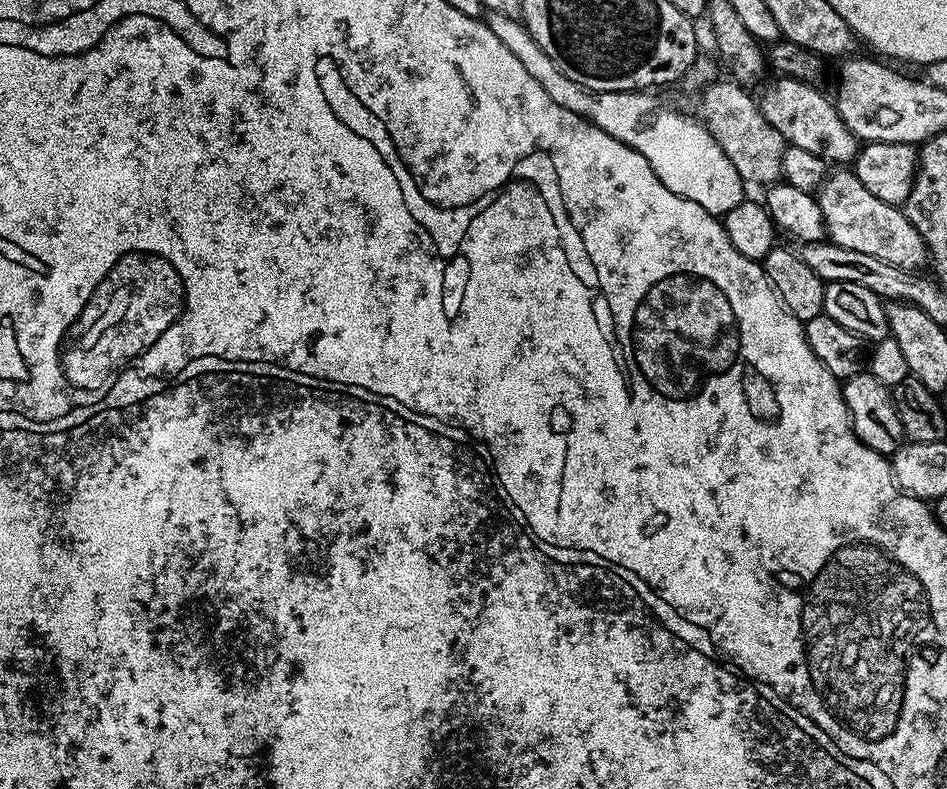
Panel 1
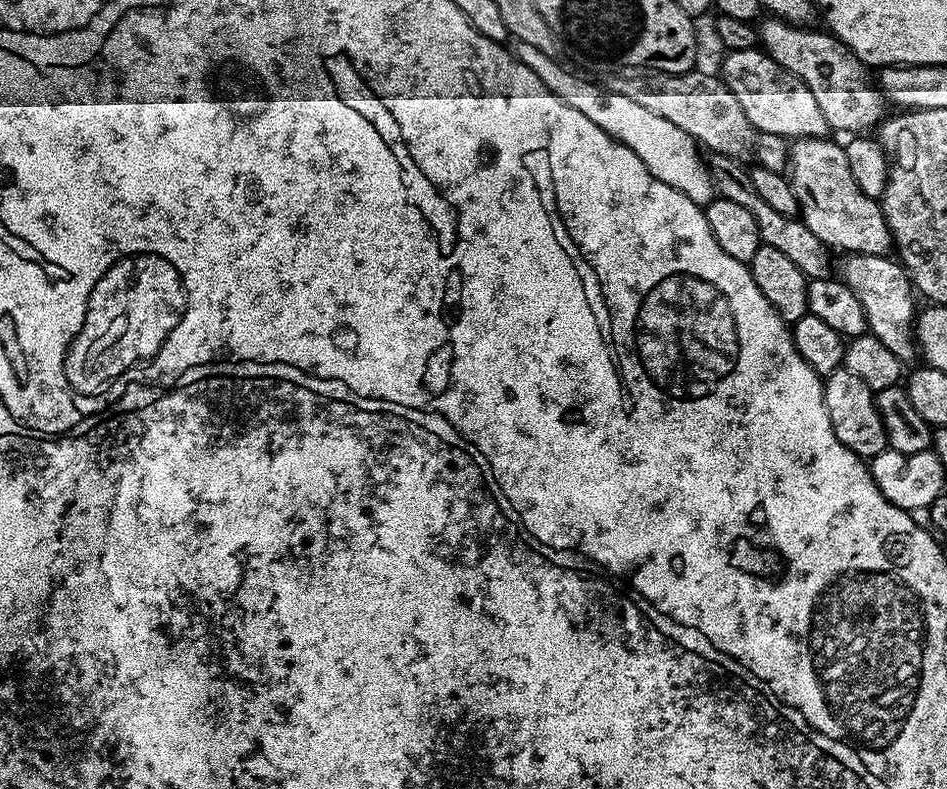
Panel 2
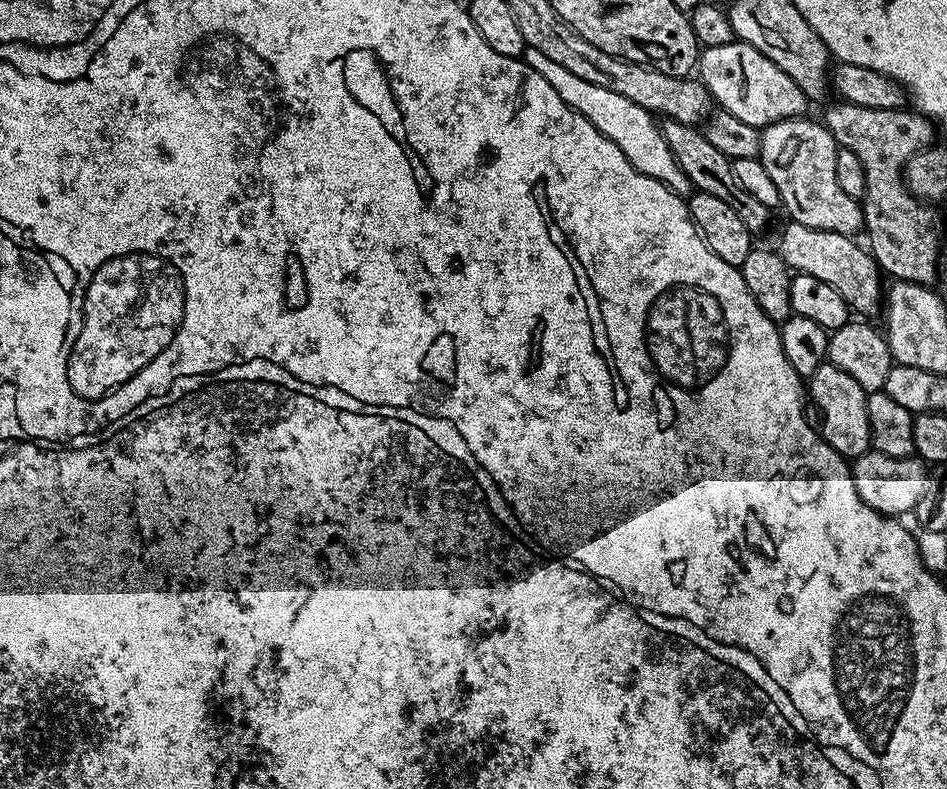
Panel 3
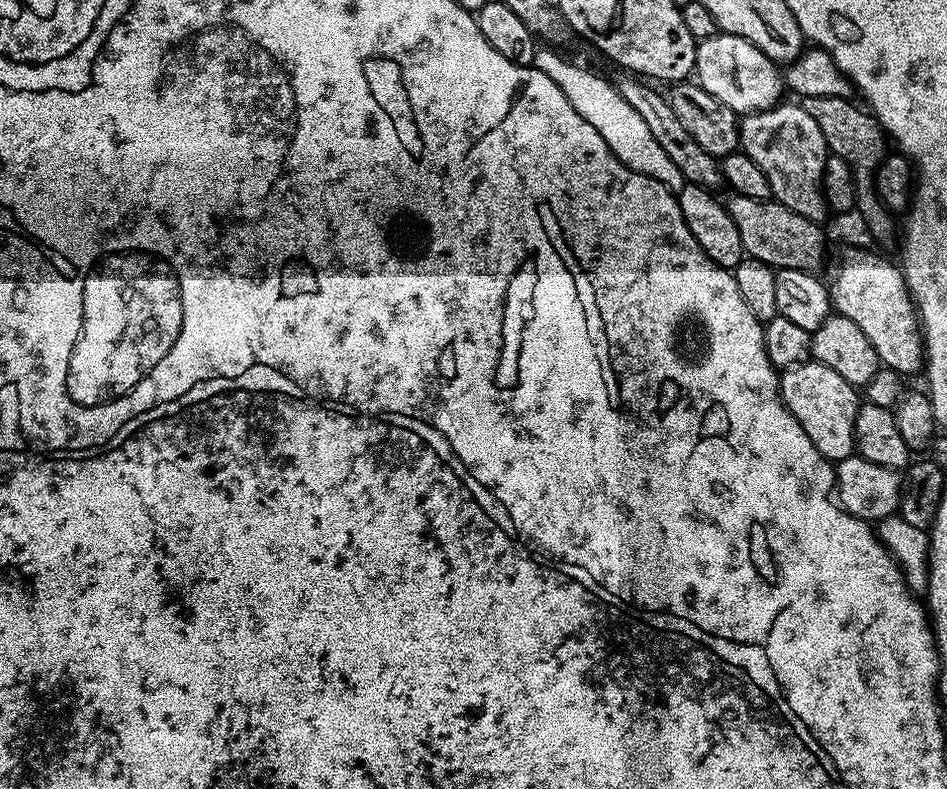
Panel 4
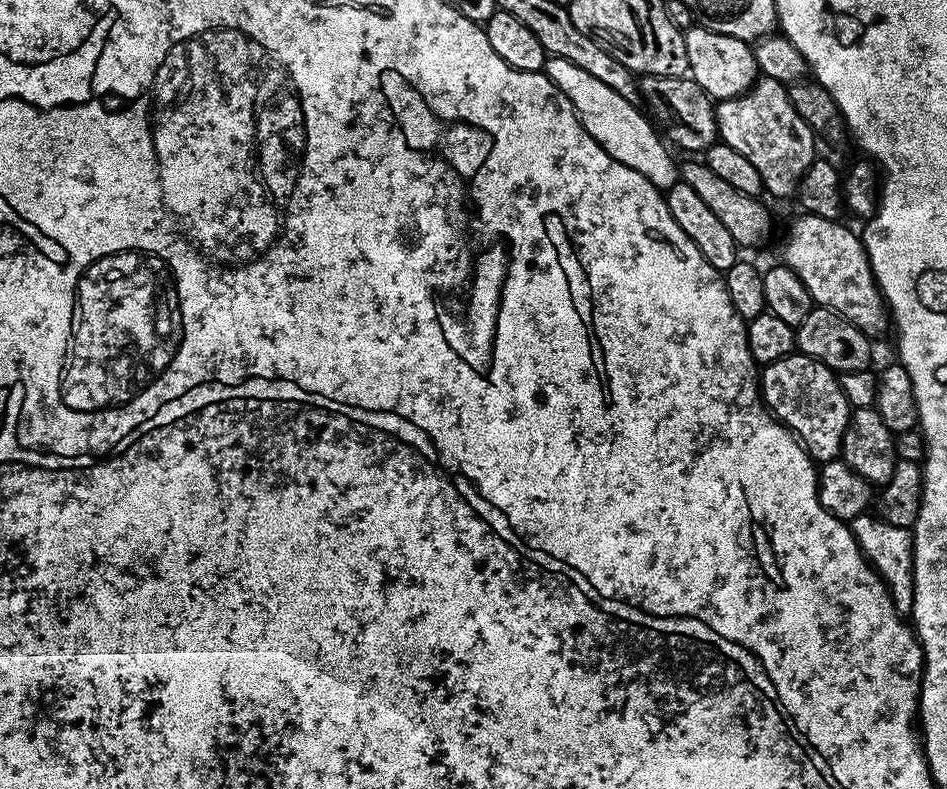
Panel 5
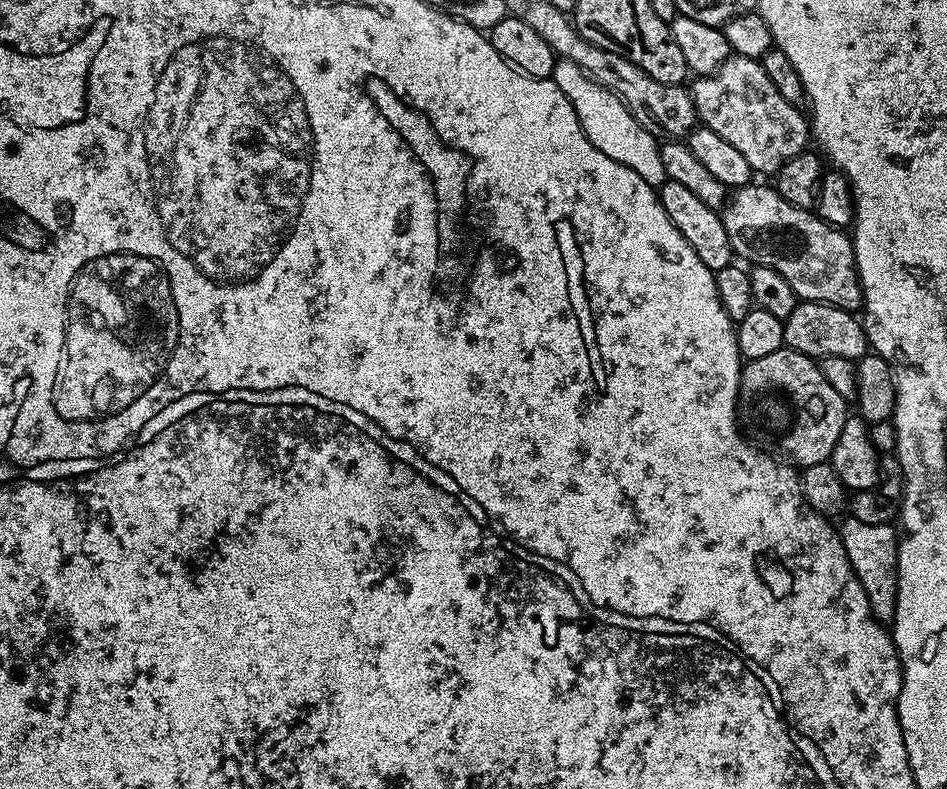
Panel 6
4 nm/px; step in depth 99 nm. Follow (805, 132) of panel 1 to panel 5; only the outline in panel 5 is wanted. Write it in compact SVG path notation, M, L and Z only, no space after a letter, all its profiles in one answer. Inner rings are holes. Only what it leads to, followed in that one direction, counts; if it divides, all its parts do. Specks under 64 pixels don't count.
M693 26L684 32L686 42L686 58L691 79L713 101L729 100L735 96L743 96L758 79L756 54L753 45L746 40L730 38L726 34L718 34L703 26Z

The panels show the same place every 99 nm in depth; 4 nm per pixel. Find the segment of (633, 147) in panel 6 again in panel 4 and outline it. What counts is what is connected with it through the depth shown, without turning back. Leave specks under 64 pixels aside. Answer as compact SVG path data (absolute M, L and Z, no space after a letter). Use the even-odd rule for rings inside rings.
M552 46L537 47L534 67L542 70L542 74L546 74L546 78L550 78L550 82L554 82L554 86L558 86L562 94L566 94L566 102L570 102L570 106L574 106L578 114L582 114L582 118L586 118L586 122L590 122L590 126L594 126L594 130L602 134L606 146L610 146L612 153L627 168L662 182L674 194L679 193L686 181L682 174L678 174L678 166L674 166L674 162L670 162L666 155L666 150L662 150L662 146L654 142L654 134L650 134L646 122L642 122L641 116L634 111L634 106L630 106L630 102L622 98L615 83L611 79L603 80L598 73L591 72L556 52L559 51Z

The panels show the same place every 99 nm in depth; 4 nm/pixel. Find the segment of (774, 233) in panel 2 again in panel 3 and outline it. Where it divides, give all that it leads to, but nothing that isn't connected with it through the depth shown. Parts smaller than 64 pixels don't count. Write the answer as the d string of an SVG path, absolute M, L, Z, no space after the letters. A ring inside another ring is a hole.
M664 118L659 121L659 126L662 138L666 138L666 146L670 150L670 154L674 154L674 162L678 162L682 174L686 174L688 184L697 192L715 194L716 197L722 198L722 202L727 202L738 213L738 218L742 218L742 222L746 222L750 231L760 234L760 231L768 224L770 209L762 206L762 202L756 201L742 187L742 182L738 182L738 177L734 175L732 169L731 158L722 154L722 150L718 150L718 146L712 145L697 125L683 124L677 120Z

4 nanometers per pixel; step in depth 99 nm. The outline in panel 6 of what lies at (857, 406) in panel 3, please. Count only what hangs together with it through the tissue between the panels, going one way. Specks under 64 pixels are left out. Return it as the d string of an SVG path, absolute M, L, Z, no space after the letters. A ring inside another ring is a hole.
M782 347L774 350L774 354L766 354L766 358L749 360L743 365L740 374L740 399L738 412L748 419L748 424L756 432L761 432L778 451L787 463L803 470L831 461L834 442L838 442L838 434L842 434L842 426L846 419L846 401L826 382L819 363L812 357L794 351L793 348Z

